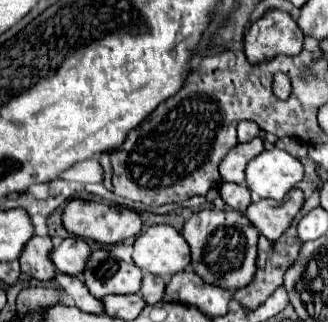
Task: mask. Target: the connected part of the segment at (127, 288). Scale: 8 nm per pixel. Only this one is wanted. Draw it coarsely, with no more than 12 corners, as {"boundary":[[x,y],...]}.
{"boundary":[[106,250],[92,252],[82,276],[100,300],[136,294],[142,270]]}

